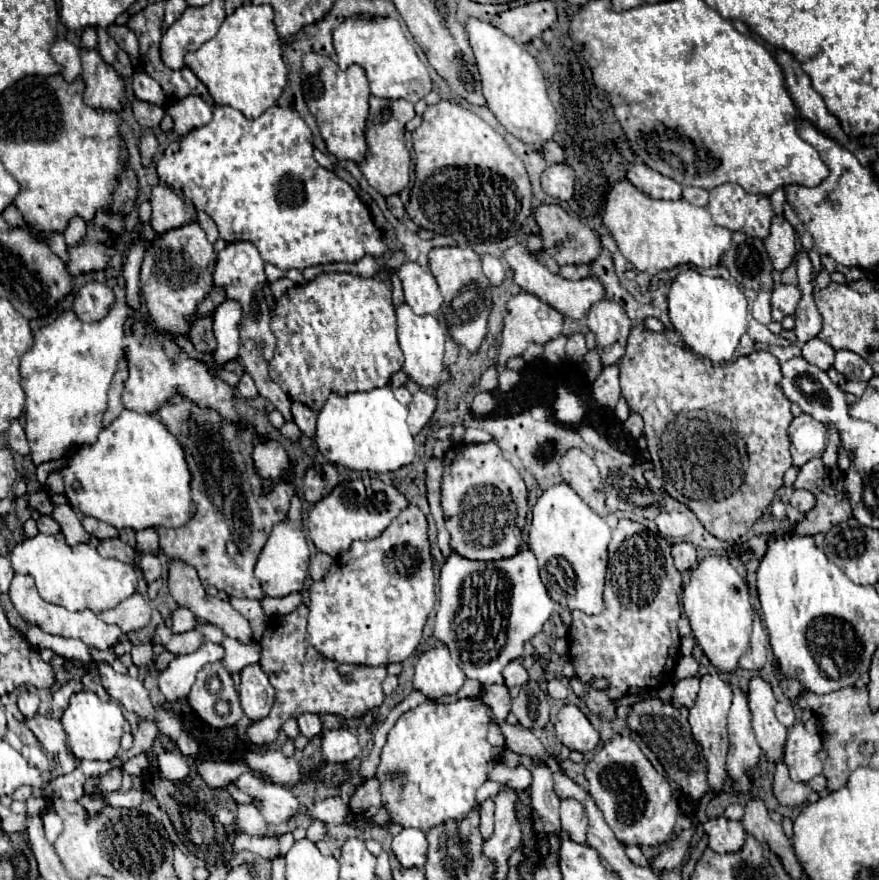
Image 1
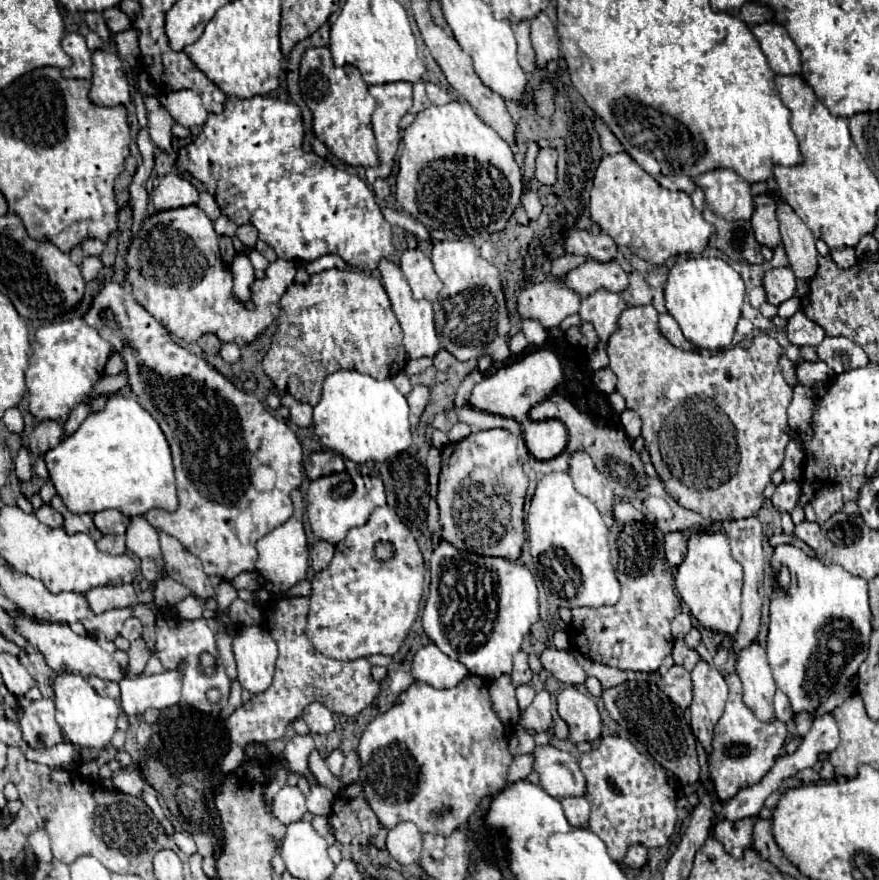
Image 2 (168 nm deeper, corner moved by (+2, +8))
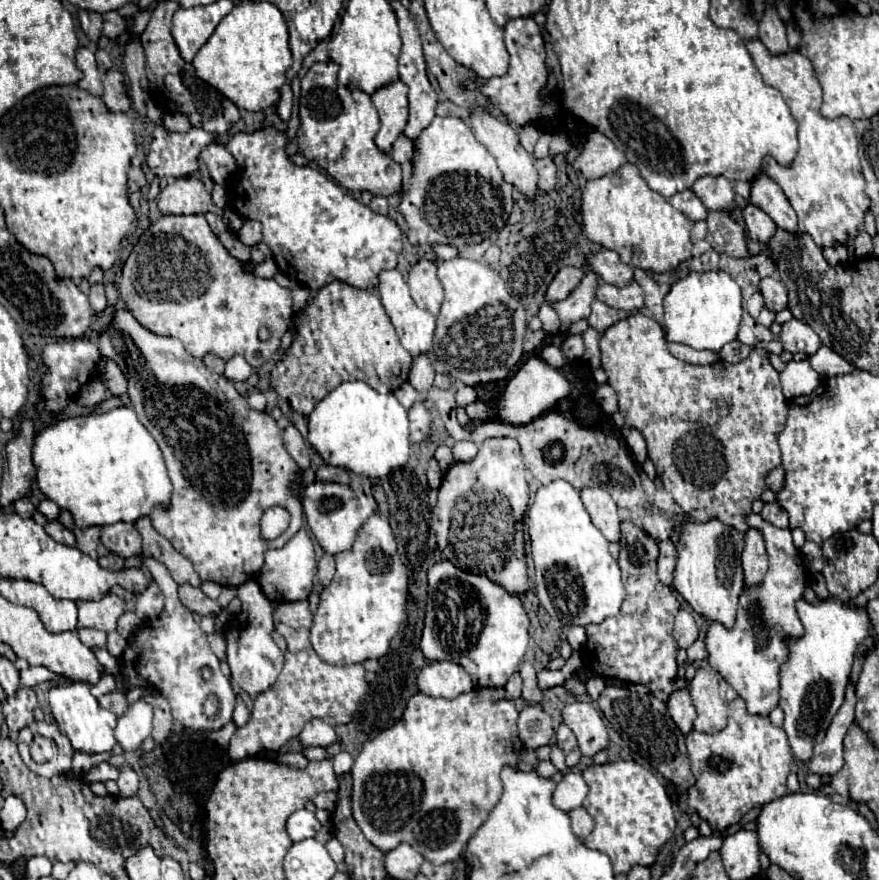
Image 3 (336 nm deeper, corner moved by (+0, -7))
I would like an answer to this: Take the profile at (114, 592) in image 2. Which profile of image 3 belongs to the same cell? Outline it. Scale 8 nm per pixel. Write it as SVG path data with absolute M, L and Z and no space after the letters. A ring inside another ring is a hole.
M113 593L105 595L101 601L79 601L79 629L91 627L101 631L115 631L117 619L127 611L125 601Z

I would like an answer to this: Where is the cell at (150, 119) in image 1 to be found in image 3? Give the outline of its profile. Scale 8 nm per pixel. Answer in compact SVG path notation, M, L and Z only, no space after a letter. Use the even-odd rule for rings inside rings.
M147 103L147 117L151 119L153 123L153 143L151 143L151 149L149 149L149 157L147 157L147 165L149 169L157 175L157 177L187 177L191 175L195 169L197 169L197 157L201 153L201 149L205 145L209 145L213 141L215 135L211 133L205 133L203 129L191 129L187 133L169 133L165 127L163 127L163 117L165 117L165 111L159 109L155 103Z

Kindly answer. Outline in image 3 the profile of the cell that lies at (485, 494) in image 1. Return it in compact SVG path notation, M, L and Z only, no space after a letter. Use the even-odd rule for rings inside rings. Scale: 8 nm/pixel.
M509 437L487 439L475 459L467 463L453 463L439 487L439 499L433 507L433 531L437 535L437 545L443 555L475 575L485 575L491 581L503 585L509 593L527 593L527 565L525 565L525 541L523 541L523 515L529 503L529 487L525 481L525 467L519 443Z

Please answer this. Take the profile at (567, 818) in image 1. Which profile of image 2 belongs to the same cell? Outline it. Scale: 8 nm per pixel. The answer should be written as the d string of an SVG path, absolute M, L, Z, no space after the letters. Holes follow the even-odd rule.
M575 796L575 798L563 798L561 806L565 810L565 816L569 820L569 824L577 826L577 828L587 828L587 820L589 820L589 802L583 796Z

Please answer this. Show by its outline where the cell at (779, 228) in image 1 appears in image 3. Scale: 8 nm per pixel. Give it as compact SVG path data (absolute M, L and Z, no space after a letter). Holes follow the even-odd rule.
M751 203L743 209L743 217L745 217L745 227L747 227L747 233L749 233L749 239L767 245L771 235L775 235L775 231L777 231L775 221Z

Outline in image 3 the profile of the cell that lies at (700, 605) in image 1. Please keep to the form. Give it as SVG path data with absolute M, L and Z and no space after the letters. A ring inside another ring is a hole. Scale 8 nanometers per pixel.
M719 521L707 523L683 523L685 531L677 543L677 569L673 587L689 603L689 607L703 615L709 623L717 621L723 627L735 625L735 611L739 605L739 595L743 593L743 569L741 569L741 549L743 535Z

